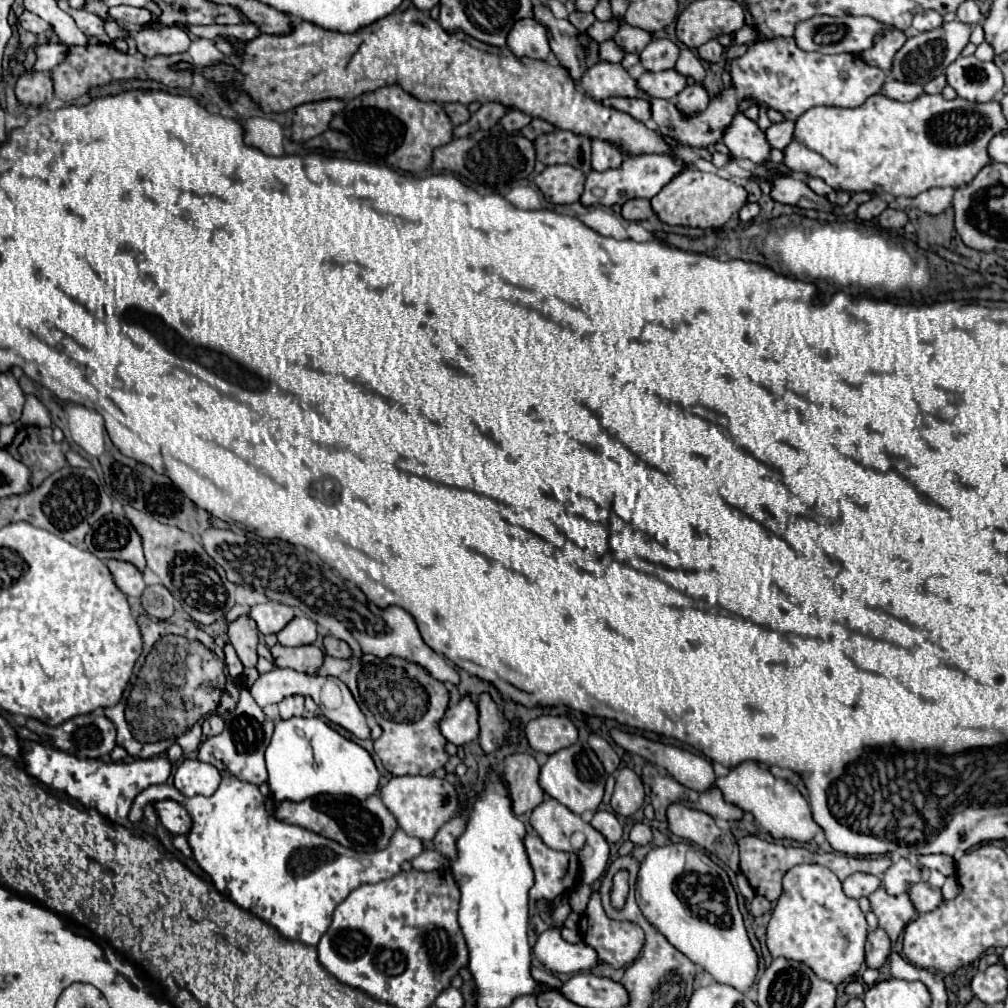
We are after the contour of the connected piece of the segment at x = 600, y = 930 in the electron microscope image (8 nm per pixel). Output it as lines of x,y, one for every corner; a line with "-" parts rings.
592,893
586,911
580,915
580,935
584,937
584,941
594,947
600,955
602,963
608,963
612,967
626,967
630,965
638,955
640,949
644,945
644,931
630,921
616,921
610,919
604,909
602,909
602,901
600,901
600,893

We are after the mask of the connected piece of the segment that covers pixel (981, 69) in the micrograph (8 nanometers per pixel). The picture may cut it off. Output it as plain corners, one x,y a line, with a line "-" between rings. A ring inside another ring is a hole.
974,55
958,57
946,69
948,85
954,87
958,97
984,103
992,101
1004,85
1002,71
992,61
980,61

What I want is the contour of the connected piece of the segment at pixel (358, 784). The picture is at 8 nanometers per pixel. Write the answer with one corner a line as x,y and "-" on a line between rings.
292,717
278,721
266,749
266,767
270,795
278,803
300,803
322,793
368,799
376,793
380,781
380,773
368,751
358,743
344,739
318,717

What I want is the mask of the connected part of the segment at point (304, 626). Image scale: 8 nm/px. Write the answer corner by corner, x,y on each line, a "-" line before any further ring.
298,615
278,633
278,643
284,647
300,647
314,643
316,637
316,623
304,615

